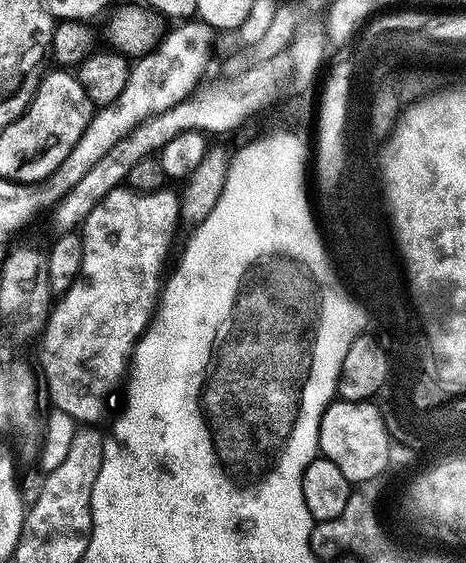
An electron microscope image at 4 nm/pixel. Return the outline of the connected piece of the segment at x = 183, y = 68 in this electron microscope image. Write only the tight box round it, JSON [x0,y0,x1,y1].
[52,20,216,193]

